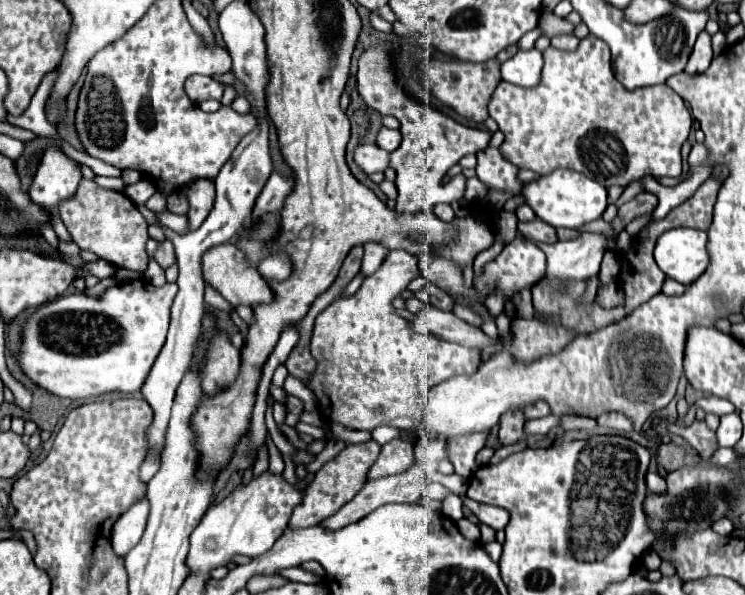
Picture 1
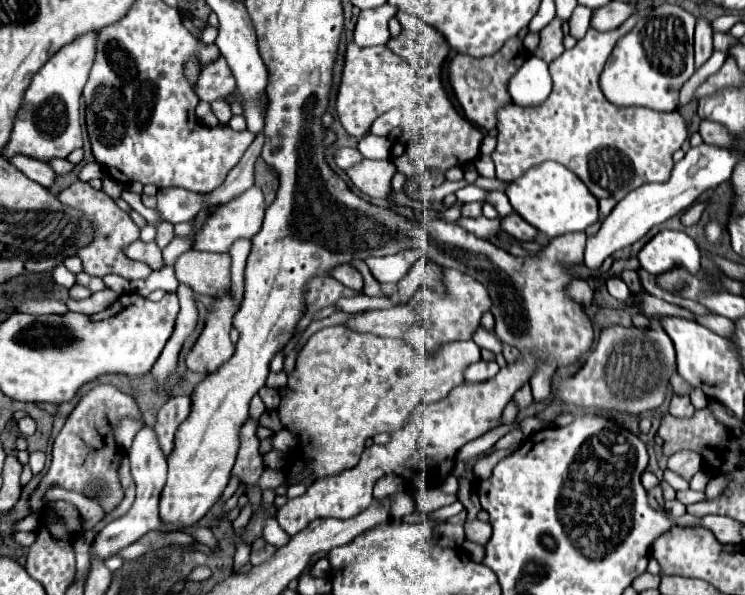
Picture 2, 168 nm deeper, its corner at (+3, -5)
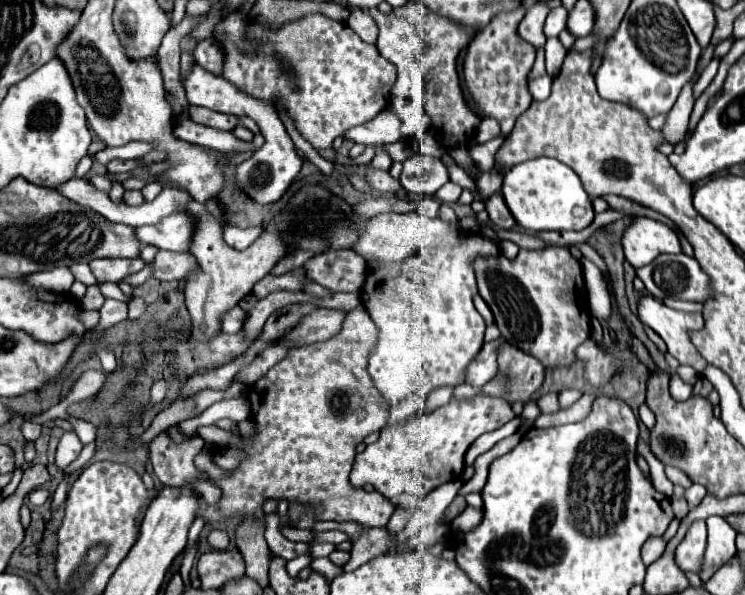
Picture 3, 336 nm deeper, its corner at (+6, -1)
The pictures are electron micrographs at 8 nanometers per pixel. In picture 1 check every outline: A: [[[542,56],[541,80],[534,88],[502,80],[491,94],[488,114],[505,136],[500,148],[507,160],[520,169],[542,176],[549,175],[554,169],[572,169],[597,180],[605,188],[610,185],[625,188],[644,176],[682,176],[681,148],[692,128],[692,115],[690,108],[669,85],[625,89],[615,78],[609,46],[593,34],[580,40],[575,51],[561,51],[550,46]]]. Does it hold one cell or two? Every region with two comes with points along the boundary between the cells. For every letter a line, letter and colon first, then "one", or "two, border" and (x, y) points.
A: one

